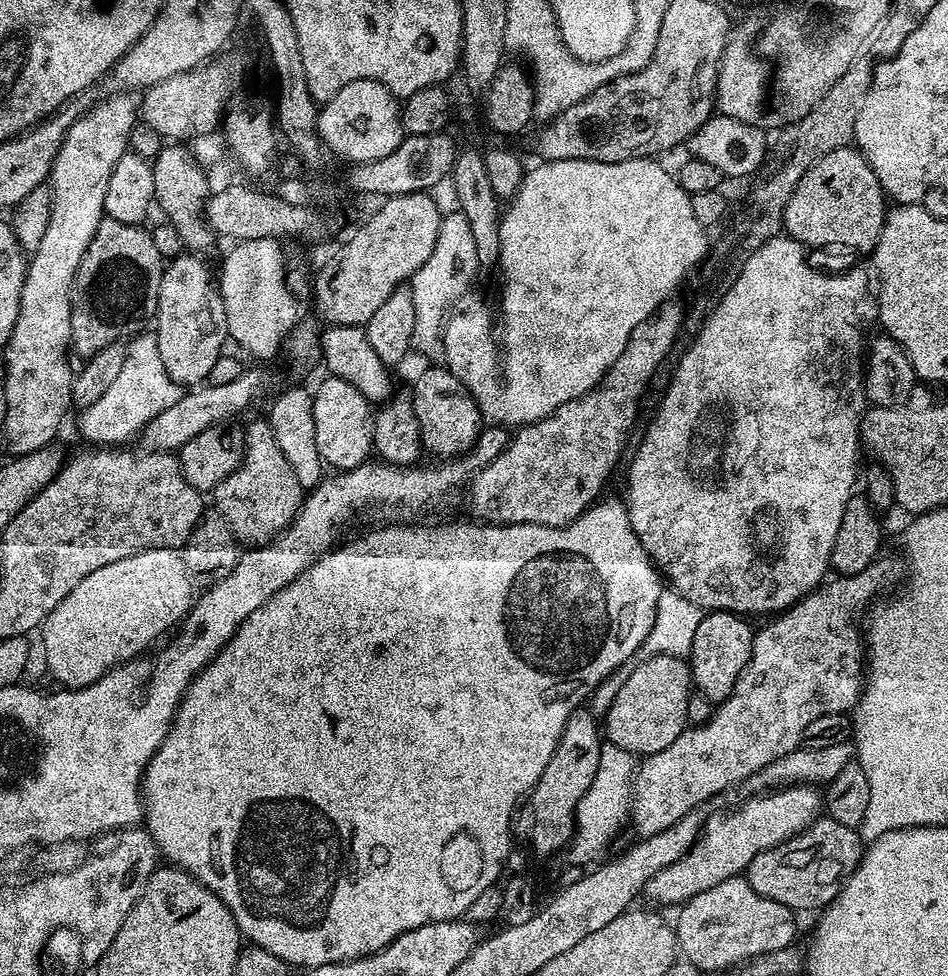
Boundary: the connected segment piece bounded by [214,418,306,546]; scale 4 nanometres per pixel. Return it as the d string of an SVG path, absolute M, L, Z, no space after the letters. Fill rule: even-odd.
M267 419L247 425L244 433L244 460L214 490L215 511L230 526L237 541L244 546L270 544L285 532L300 512L306 489L298 482L286 454L274 440L274 430Z

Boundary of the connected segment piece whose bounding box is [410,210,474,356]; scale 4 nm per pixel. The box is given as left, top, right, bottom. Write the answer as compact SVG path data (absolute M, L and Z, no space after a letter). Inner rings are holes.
M453 210L449 216L447 213L441 219L438 242L434 242L434 251L431 252L430 258L426 258L424 265L417 270L410 281L414 298L412 347L417 353L420 351L432 356L435 352L437 355L441 351L445 319L453 307L451 304L467 294L468 287L472 284L472 268L474 269L474 257L470 222L466 222L463 212Z

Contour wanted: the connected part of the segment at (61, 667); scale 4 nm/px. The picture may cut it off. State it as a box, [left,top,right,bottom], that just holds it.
[42,548,194,688]

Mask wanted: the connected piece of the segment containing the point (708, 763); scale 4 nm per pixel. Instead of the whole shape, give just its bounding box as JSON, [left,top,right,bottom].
[630,559,896,837]

